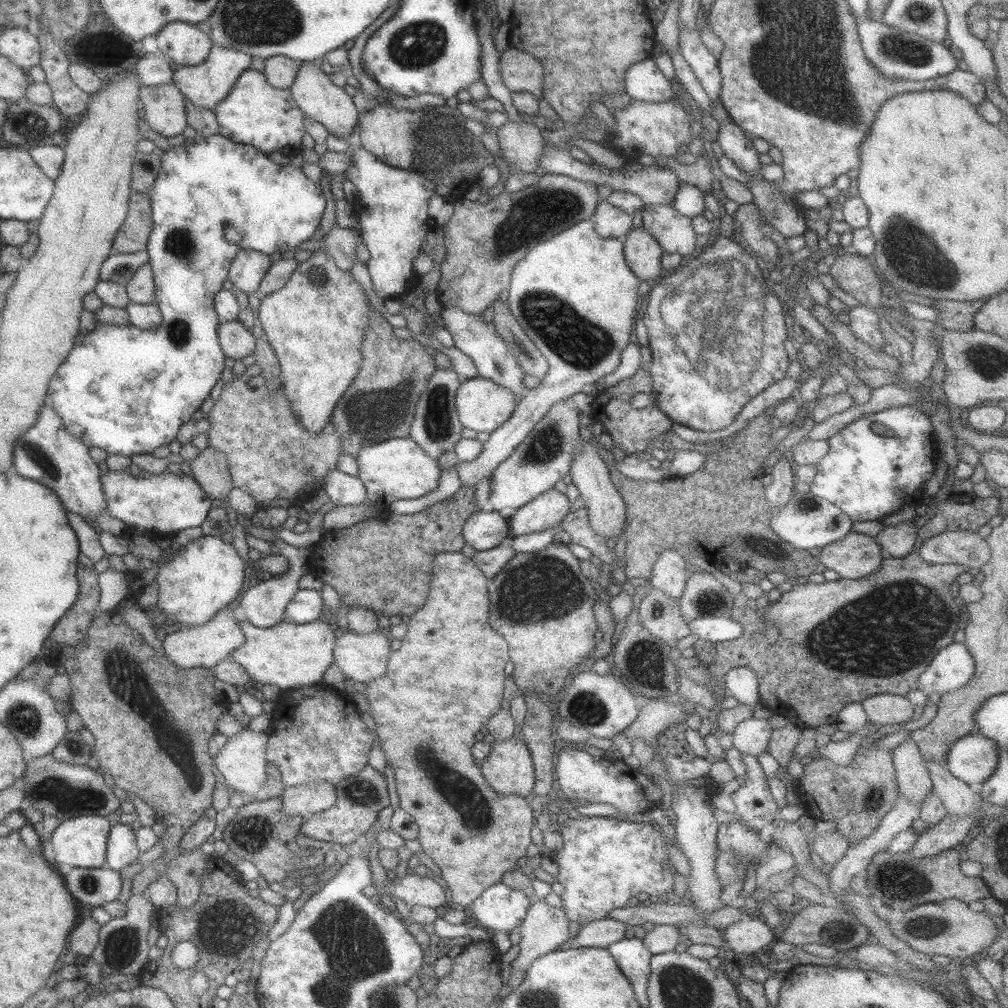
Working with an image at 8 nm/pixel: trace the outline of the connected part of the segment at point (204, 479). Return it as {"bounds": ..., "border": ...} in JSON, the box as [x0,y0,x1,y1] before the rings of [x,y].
{"bounds":[191,447,233,499],"border":[[[206,447],[191,463],[192,476],[211,499],[224,499],[233,489],[228,455]]]}

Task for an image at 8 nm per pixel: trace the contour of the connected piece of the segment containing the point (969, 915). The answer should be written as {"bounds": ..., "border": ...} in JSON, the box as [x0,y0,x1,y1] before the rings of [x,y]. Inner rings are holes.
{"bounds":[888,899,1001,958],"border":[[[946,899],[940,902],[926,903],[904,911],[903,917],[897,920],[889,920],[888,928],[900,939],[910,945],[914,950],[929,955],[941,954],[950,958],[966,958],[978,955],[984,948],[994,944],[994,940],[1000,936],[1001,923],[995,918],[988,917],[984,912],[975,912],[968,907],[968,903],[958,899]]]}

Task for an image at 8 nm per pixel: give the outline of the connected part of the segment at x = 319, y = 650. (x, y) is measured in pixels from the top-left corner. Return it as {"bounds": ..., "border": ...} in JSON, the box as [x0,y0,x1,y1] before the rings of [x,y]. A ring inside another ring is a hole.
{"bounds":[230,620,336,692],"border":[[[246,620],[240,622],[240,629],[244,631],[246,642],[230,654],[230,660],[242,665],[252,680],[277,686],[282,692],[322,683],[324,673],[335,662],[336,634],[330,622],[295,624],[286,620],[270,628],[260,628]]]}

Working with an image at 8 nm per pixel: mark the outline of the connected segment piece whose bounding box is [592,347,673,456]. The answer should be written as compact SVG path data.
M641 347L642 364L640 369L630 378L622 380L616 386L601 388L592 404L592 418L599 428L612 436L613 446L620 446L627 455L647 455L658 444L663 443L668 430L672 428L673 420L668 418L655 404L642 409L631 405L631 400L637 392L653 392L651 378L652 352L650 348Z

